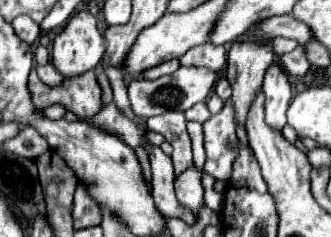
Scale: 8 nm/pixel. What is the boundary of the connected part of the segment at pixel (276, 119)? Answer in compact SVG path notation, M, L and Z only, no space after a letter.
M279 65L269 67L263 83L263 95L265 95L265 123L275 131L283 131L287 123L285 111L291 103L291 85L285 71Z

